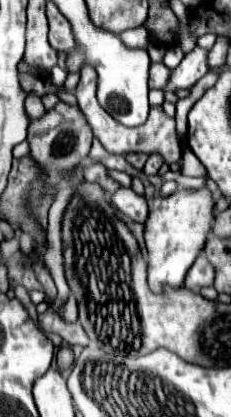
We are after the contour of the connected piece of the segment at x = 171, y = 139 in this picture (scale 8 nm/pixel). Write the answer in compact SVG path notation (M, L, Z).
M82 67L80 83L76 87L76 99L78 99L80 111L86 115L88 123L90 123L90 127L94 131L94 137L100 139L100 143L106 147L106 151L120 153L120 155L126 155L126 153L146 153L146 155L152 155L152 153L158 153L158 155L162 155L164 163L168 163L168 165L172 165L172 163L182 159L182 145L180 145L180 139L178 139L178 133L176 133L174 117L168 117L164 113L164 109L158 105L158 107L150 107L150 117L148 117L148 121L144 125L140 125L136 129L124 127L122 123L114 121L98 105L98 99L96 99L96 79L98 77L94 77L94 69L92 67Z

